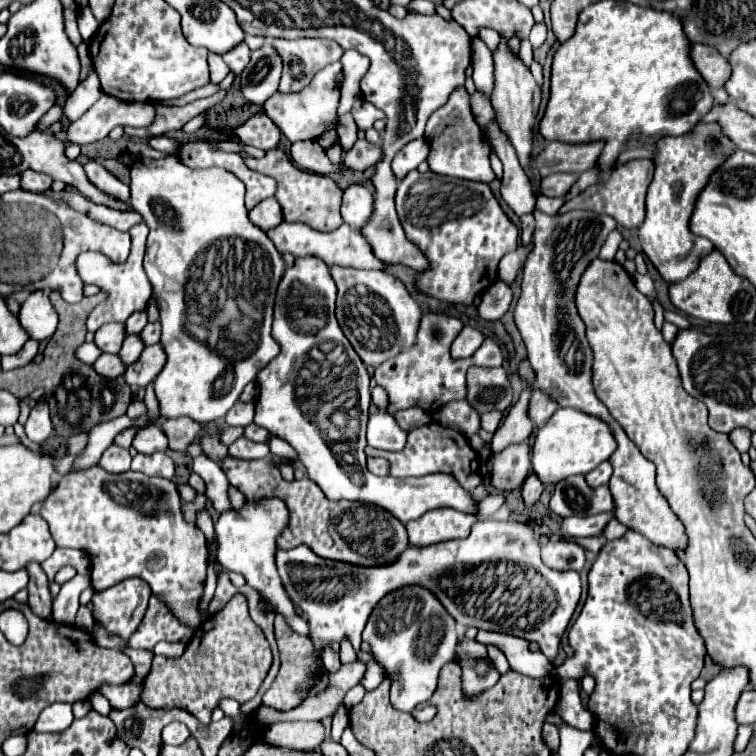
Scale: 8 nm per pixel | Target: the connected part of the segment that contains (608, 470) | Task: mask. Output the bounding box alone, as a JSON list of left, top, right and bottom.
[585,461,613,489]

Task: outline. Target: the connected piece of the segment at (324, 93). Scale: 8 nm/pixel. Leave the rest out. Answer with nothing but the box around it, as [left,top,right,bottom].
[263,61,341,143]

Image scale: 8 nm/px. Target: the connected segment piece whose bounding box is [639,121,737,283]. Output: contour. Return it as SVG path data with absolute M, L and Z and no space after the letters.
M701 121L693 131L681 137L663 137L657 139L655 145L655 173L647 191L647 217L639 227L639 239L643 253L661 273L667 283L685 279L691 271L697 269L703 255L713 251L713 243L709 239L697 237L689 229L689 219L695 209L695 201L711 179L711 173L735 153L735 145L729 137L723 135L717 123Z

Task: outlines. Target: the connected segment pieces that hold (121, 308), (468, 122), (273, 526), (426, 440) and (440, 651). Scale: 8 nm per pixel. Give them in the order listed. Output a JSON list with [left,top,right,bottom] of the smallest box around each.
[[77,223,151,333],[425,87,495,183],[215,499,309,635],[365,423,485,491],[363,585,457,711]]

